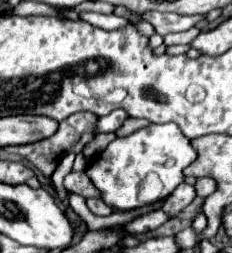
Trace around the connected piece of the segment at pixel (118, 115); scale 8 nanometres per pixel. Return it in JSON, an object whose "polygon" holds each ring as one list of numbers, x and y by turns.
{"polygon":[[122,108,112,110,112,112,106,114,106,116,100,116,100,118,98,118,98,124,96,124,96,134,98,134,98,132,116,132,116,130,124,124,126,118,128,118,128,114,126,114]]}

